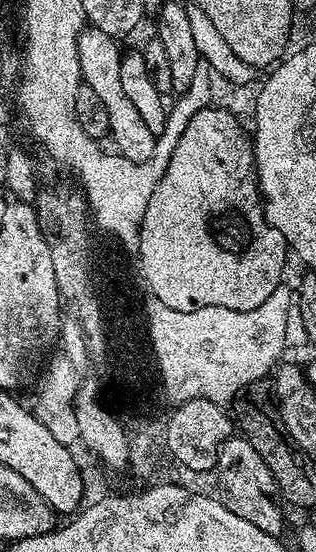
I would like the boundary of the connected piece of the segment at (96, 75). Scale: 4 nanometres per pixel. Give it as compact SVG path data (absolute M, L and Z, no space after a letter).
M92 26L86 27L84 32L78 35L79 66L81 67L81 78L84 84L91 86L107 109L107 122L109 123L109 136L113 140L112 147L123 158L127 158L136 164L147 162L155 154L157 137L143 126L143 118L131 98L127 98L126 91L119 79L119 66L121 65L122 49L117 49L118 41L114 37L103 34L103 30Z

